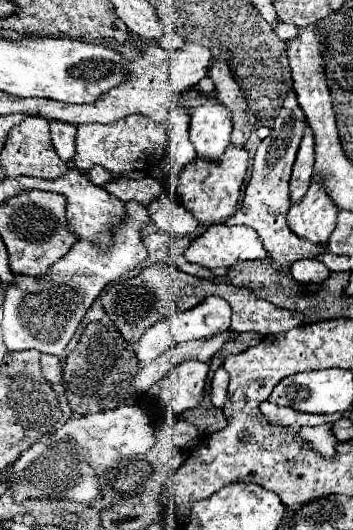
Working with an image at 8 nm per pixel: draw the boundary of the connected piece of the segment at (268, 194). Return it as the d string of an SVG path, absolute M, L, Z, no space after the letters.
M290 92L284 100L284 108L280 110L280 114L274 122L270 136L264 138L256 150L254 168L252 168L252 176L250 176L246 192L244 192L242 206L234 212L234 216L224 220L226 226L242 224L242 226L256 230L268 256L270 256L270 260L272 260L272 264L280 264L282 270L290 270L290 266L296 260L318 258L320 254L326 252L326 244L320 246L320 244L310 244L310 240L300 240L300 236L294 236L294 232L286 224L286 212L290 210L288 182L290 182L292 164L294 164L294 158L298 152L304 128L306 128L304 112L296 102L296 94Z

